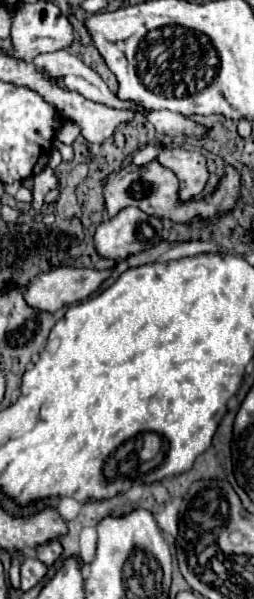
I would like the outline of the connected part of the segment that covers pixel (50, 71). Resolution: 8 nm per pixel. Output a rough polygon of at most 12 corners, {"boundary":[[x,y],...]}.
{"boundary":[[66,50],[32,60],[68,90],[106,106],[142,112],[120,102],[106,82]]}

